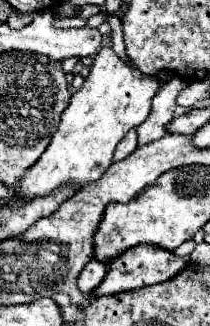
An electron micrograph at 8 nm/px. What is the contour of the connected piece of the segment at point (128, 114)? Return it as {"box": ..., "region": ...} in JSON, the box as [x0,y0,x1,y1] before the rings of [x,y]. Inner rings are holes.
{"box":[16,47,162,197],"region":[[[102,47],[92,63],[90,69],[90,77],[84,81],[84,87],[78,89],[76,93],[72,93],[70,105],[64,109],[58,131],[54,133],[48,149],[44,151],[44,155],[38,159],[38,163],[34,167],[30,167],[24,175],[24,179],[20,181],[20,185],[16,187],[16,195],[22,197],[38,197],[38,195],[50,195],[56,187],[60,187],[62,183],[80,183],[86,185],[90,181],[96,181],[102,177],[102,173],[110,167],[112,163],[112,153],[116,149],[116,145],[122,141],[122,137],[138,127],[140,123],[146,121],[148,113],[150,113],[150,101],[152,97],[162,89],[162,81],[158,75],[146,75],[140,73],[134,65],[122,61],[112,47]]]}

